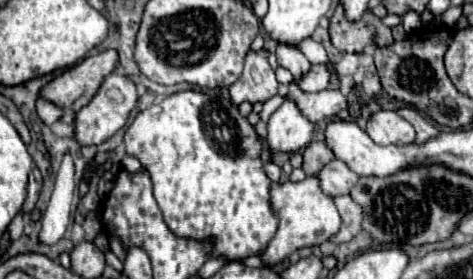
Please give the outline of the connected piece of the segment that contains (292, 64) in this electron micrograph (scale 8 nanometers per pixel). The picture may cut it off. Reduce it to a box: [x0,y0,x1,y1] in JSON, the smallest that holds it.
[276,46,312,78]

